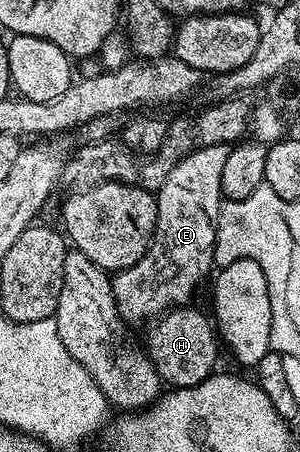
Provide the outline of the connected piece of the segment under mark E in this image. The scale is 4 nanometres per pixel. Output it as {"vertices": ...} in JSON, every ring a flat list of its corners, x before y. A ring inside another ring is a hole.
{"vertices":[[223,142,199,146,178,160,172,173,168,173,164,185,156,192,158,216,150,248,136,265,117,272,112,279,114,300,123,320,153,320,159,313,189,304,206,274,208,279,210,267,215,266,216,223,212,213,220,206,224,161,228,161,230,152,231,148]]}

